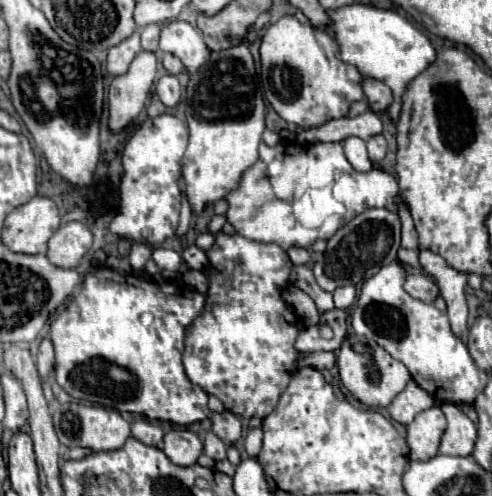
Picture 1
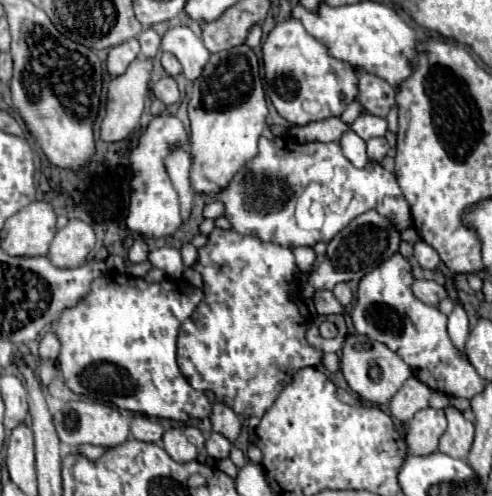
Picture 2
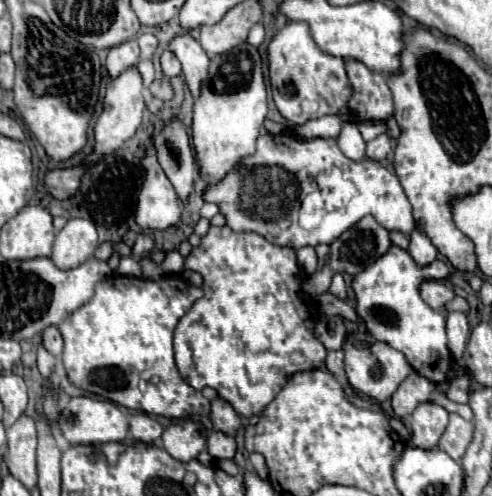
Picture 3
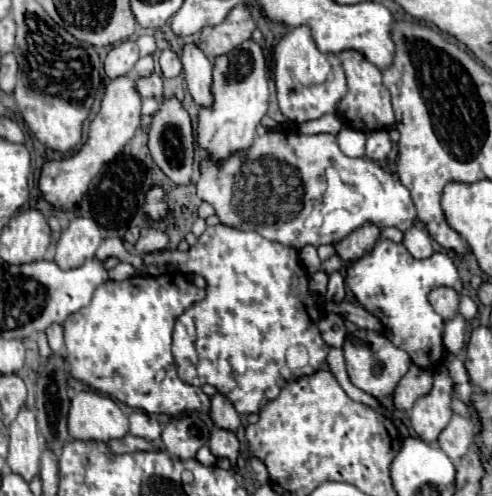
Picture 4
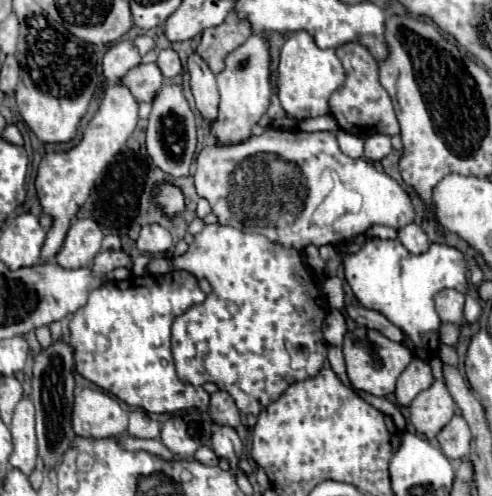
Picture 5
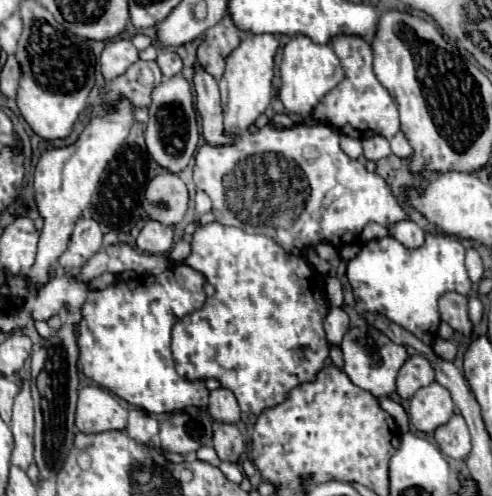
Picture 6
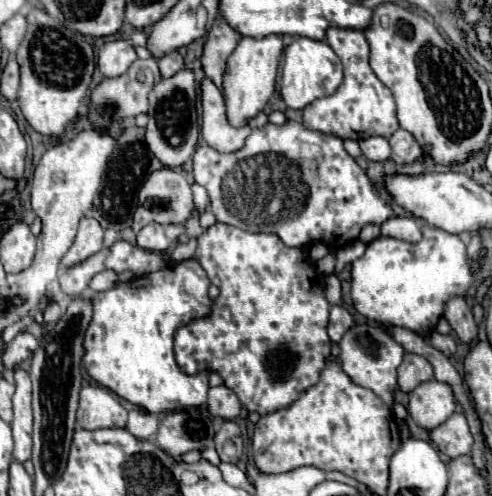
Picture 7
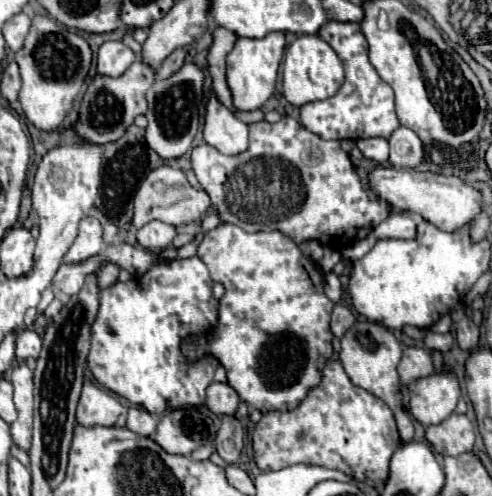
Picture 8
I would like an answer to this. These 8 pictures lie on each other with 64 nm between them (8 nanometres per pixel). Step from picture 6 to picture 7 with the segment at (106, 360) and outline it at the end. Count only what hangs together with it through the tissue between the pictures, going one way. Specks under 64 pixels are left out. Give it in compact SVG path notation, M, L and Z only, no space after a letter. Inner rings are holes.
M184 260L142 278L118 282L106 292L92 294L94 316L84 336L82 360L90 378L154 414L204 406L211 372L204 370L196 376L182 374L178 364L174 364L172 340L178 326L210 312L208 286L206 272L194 260Z

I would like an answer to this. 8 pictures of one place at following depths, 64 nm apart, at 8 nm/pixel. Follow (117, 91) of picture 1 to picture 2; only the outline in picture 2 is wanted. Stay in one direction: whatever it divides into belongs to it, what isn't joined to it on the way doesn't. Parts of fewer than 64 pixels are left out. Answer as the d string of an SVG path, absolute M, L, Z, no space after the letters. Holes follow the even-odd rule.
M138 58L128 66L128 70L122 76L116 76L110 80L108 100L106 100L106 118L102 120L102 128L100 128L102 140L106 140L106 142L124 140L140 124L140 116L144 112L150 78L152 78L152 60Z

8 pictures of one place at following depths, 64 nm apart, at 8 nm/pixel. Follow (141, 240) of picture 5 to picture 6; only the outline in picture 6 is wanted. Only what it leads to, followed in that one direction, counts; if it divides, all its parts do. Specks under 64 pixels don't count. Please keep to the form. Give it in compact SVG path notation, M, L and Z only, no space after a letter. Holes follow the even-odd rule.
M148 220L144 228L140 230L136 244L142 252L148 254L166 254L174 244L174 232L172 226L156 224L154 220Z

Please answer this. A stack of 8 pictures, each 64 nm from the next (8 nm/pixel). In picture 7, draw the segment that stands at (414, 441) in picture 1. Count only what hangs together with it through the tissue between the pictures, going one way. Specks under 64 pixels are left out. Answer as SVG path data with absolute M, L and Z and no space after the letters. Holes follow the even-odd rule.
M430 380L416 386L410 392L408 414L416 422L416 426L424 430L432 430L440 426L448 416L452 416L456 408L456 400L452 388L444 382Z

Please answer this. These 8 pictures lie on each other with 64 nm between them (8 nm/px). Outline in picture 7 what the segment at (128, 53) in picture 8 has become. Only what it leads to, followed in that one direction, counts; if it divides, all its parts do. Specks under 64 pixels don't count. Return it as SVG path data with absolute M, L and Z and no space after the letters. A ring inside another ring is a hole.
M112 40L100 48L98 68L106 78L116 78L124 74L136 58L136 50L128 40Z

